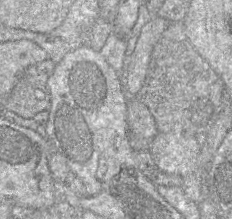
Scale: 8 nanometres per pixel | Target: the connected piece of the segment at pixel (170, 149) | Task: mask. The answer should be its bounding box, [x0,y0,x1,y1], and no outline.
[149,131,201,178]

